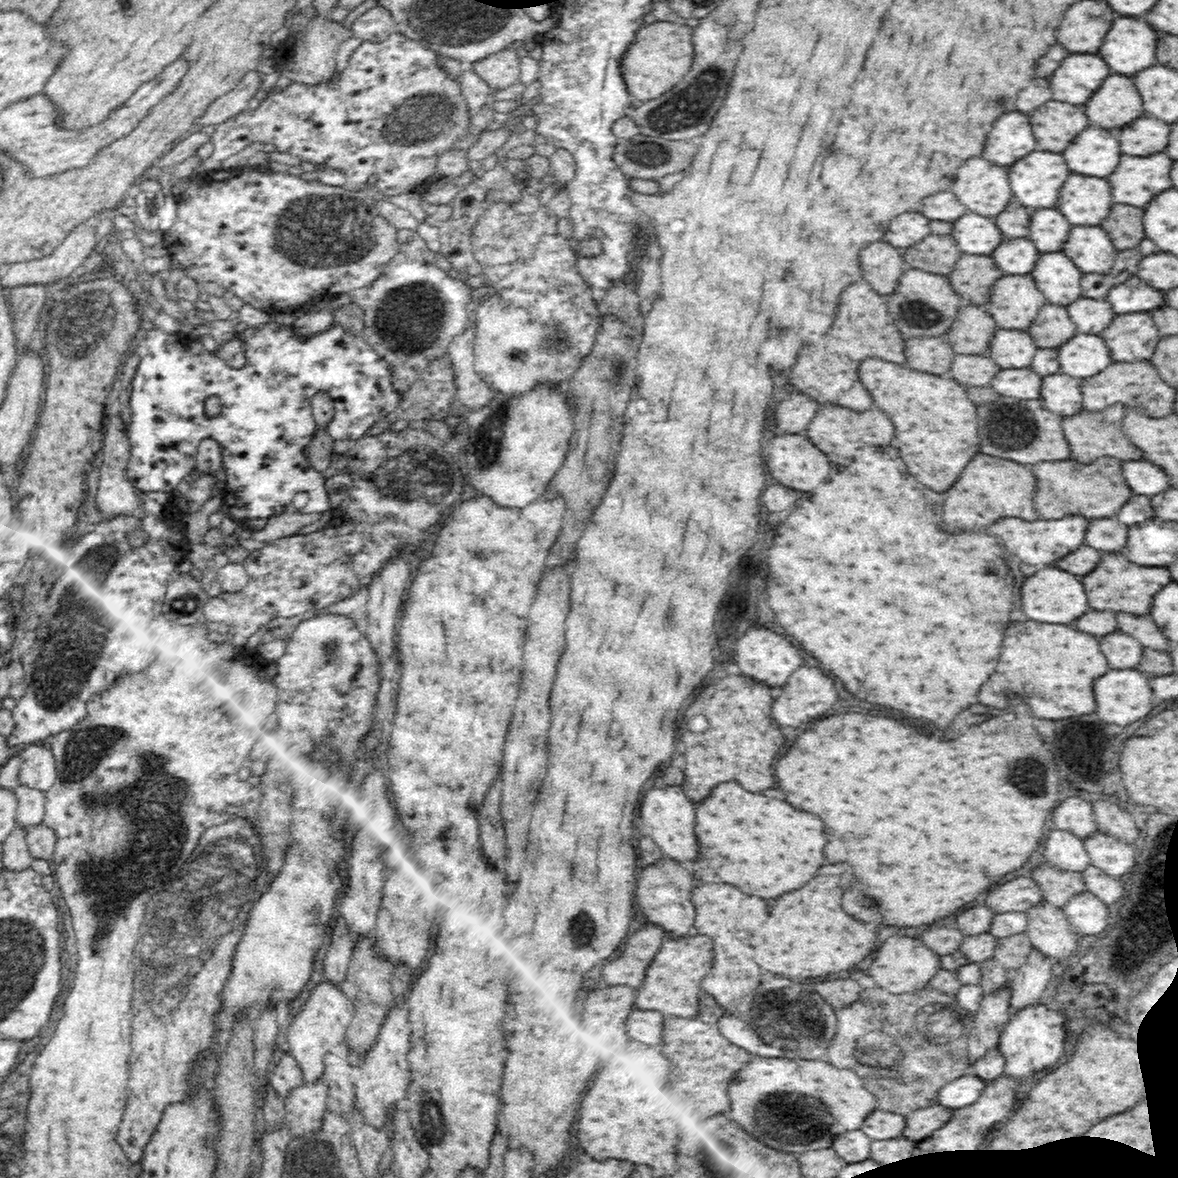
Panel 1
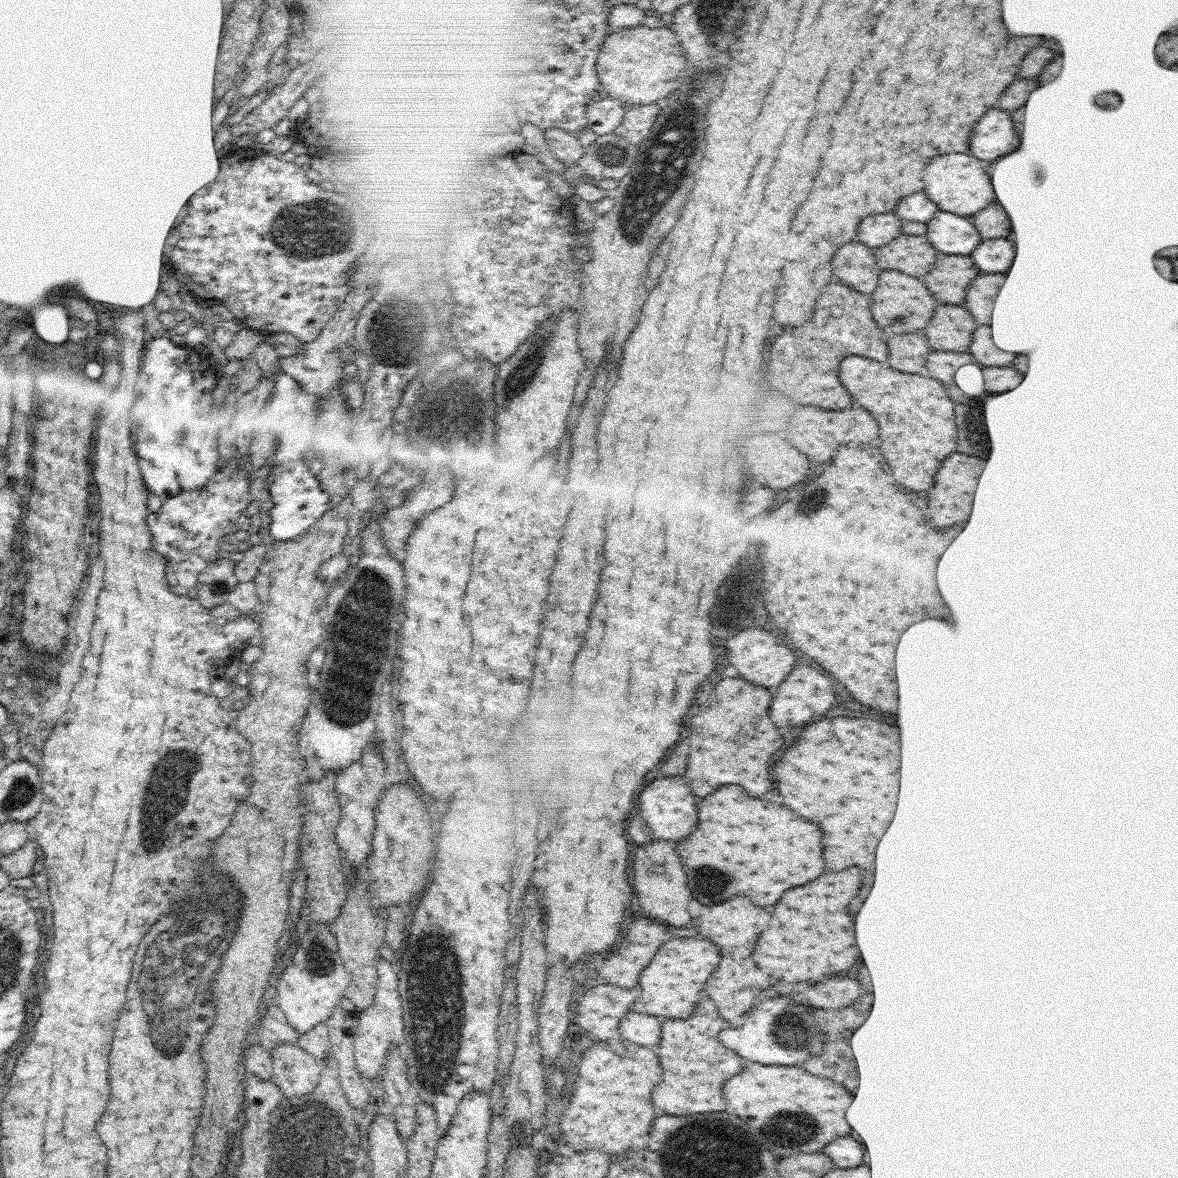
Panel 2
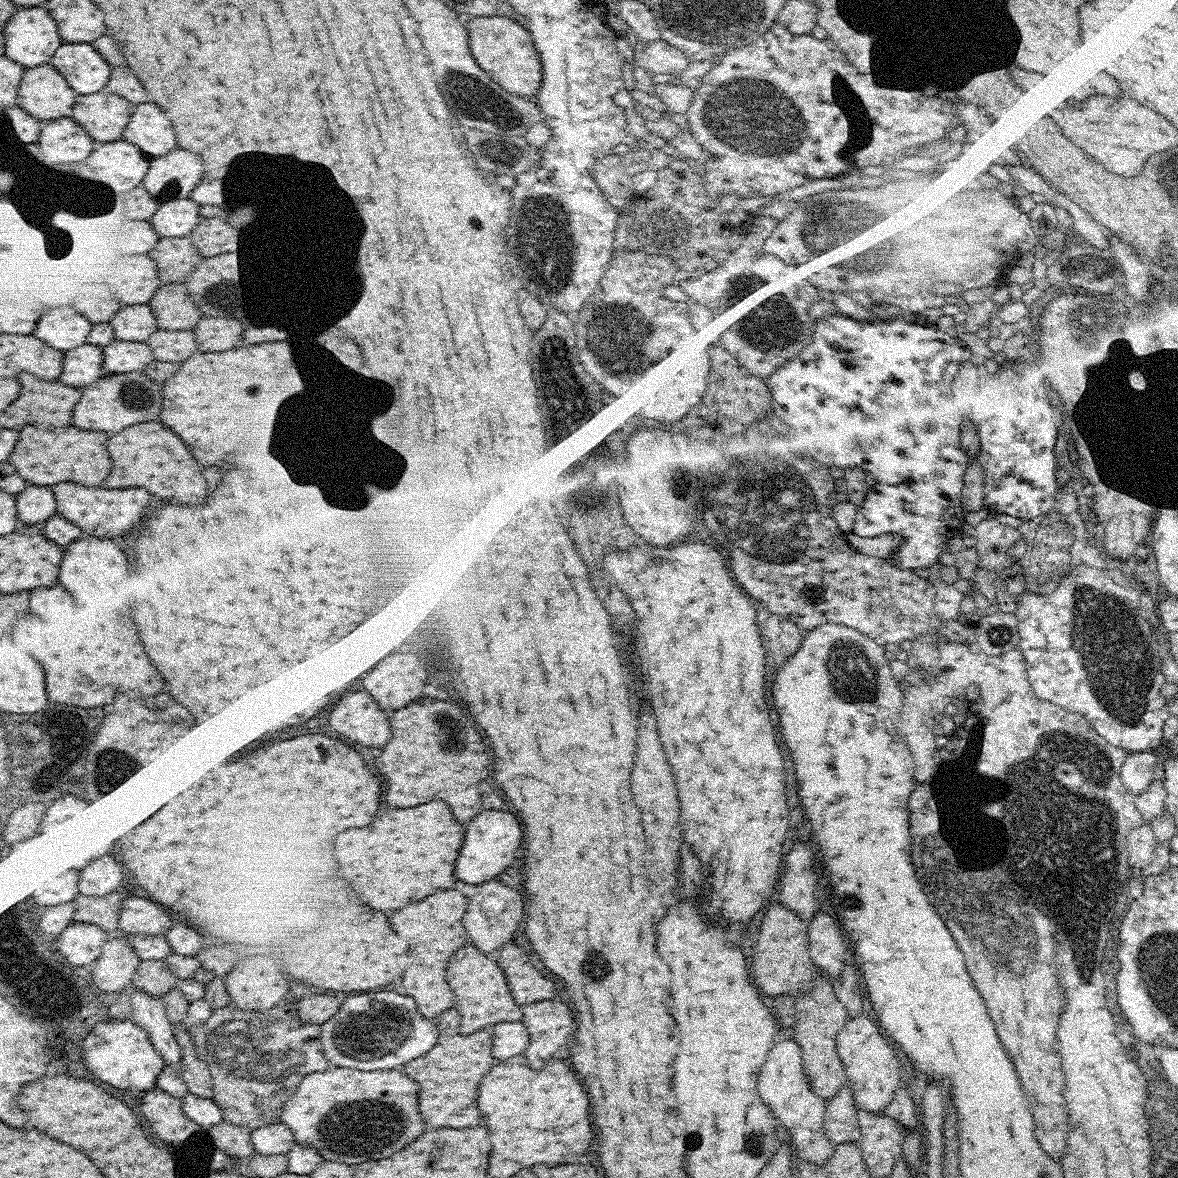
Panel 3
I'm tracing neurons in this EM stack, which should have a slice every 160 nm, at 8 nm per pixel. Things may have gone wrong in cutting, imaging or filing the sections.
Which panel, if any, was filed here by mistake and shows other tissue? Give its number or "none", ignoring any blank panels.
none

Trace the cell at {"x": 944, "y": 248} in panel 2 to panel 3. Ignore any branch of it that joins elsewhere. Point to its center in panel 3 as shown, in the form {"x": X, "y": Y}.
{"x": 174, "y": 219}

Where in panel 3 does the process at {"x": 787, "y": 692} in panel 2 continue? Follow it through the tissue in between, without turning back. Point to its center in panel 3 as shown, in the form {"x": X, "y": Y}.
{"x": 355, "y": 717}

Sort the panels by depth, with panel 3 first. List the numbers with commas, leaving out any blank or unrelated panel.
3, 1, 2

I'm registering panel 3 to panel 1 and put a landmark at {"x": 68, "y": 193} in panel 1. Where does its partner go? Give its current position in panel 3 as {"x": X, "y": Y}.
{"x": 1121, "y": 211}

